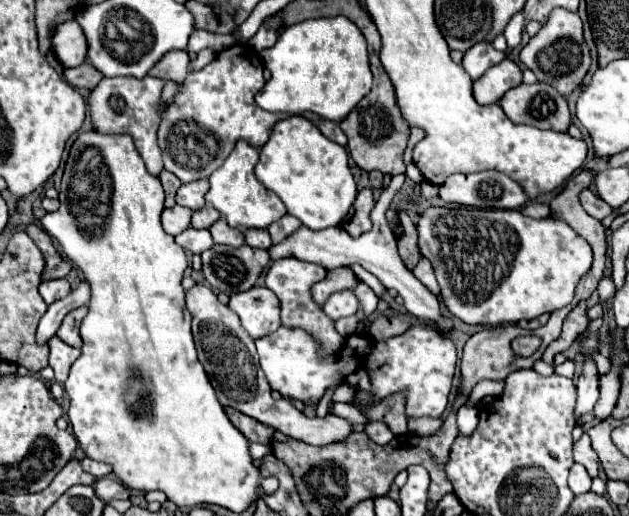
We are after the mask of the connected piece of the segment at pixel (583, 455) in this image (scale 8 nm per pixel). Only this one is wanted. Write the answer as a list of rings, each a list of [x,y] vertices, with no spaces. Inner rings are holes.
[[[584,433],[573,445],[573,459],[576,463],[582,463],[592,477],[598,473],[598,455],[594,453],[590,445],[590,437]]]

